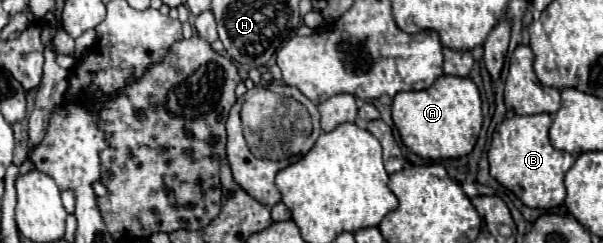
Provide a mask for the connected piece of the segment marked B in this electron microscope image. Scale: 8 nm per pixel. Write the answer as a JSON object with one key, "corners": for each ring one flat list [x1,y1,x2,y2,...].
{"corners":[[550,114,508,116,500,126,496,126,488,150,490,176,514,192,526,206,540,210,552,210,564,202,564,174,574,164,574,158,568,152,552,148,548,140,550,122]]}

